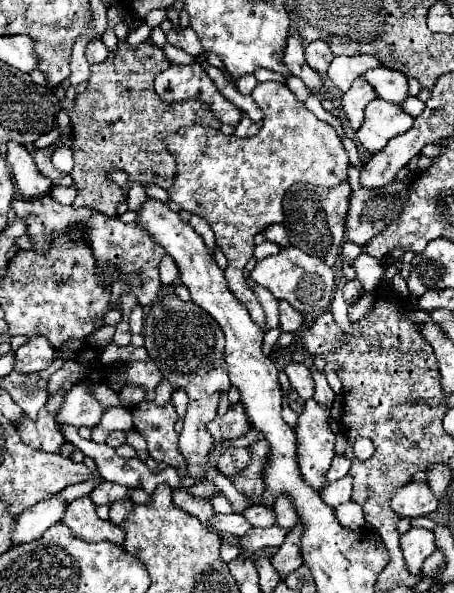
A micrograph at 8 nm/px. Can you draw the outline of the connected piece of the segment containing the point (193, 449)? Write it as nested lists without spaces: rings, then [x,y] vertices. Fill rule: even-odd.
[[[170,294],[160,298],[156,304],[152,304],[150,312],[146,314],[146,326],[144,326],[144,340],[146,350],[152,358],[152,362],[158,366],[162,376],[174,386],[184,388],[188,392],[188,412],[184,416],[184,430],[180,434],[180,450],[188,464],[188,472],[194,478],[204,476],[204,480],[214,482],[222,494],[232,502],[236,512],[244,512],[248,508],[248,498],[242,496],[234,484],[222,476],[216,468],[204,470],[206,456],[214,446],[212,436],[206,430],[206,424],[216,416],[218,398],[222,392],[230,390],[228,370],[222,370],[224,366],[224,334],[220,326],[206,316],[194,302],[182,302],[178,296]]]

